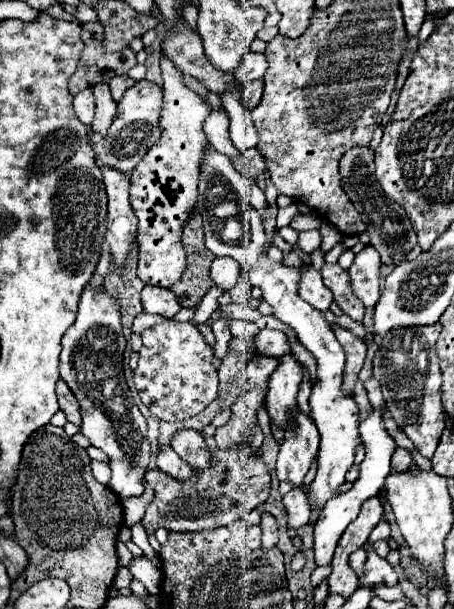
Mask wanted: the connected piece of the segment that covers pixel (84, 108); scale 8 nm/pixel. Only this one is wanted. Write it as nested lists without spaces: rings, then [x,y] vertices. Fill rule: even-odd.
[[[84,89],[78,95],[74,95],[74,111],[84,125],[92,125],[94,109],[96,109],[96,99],[92,97],[90,89]]]

